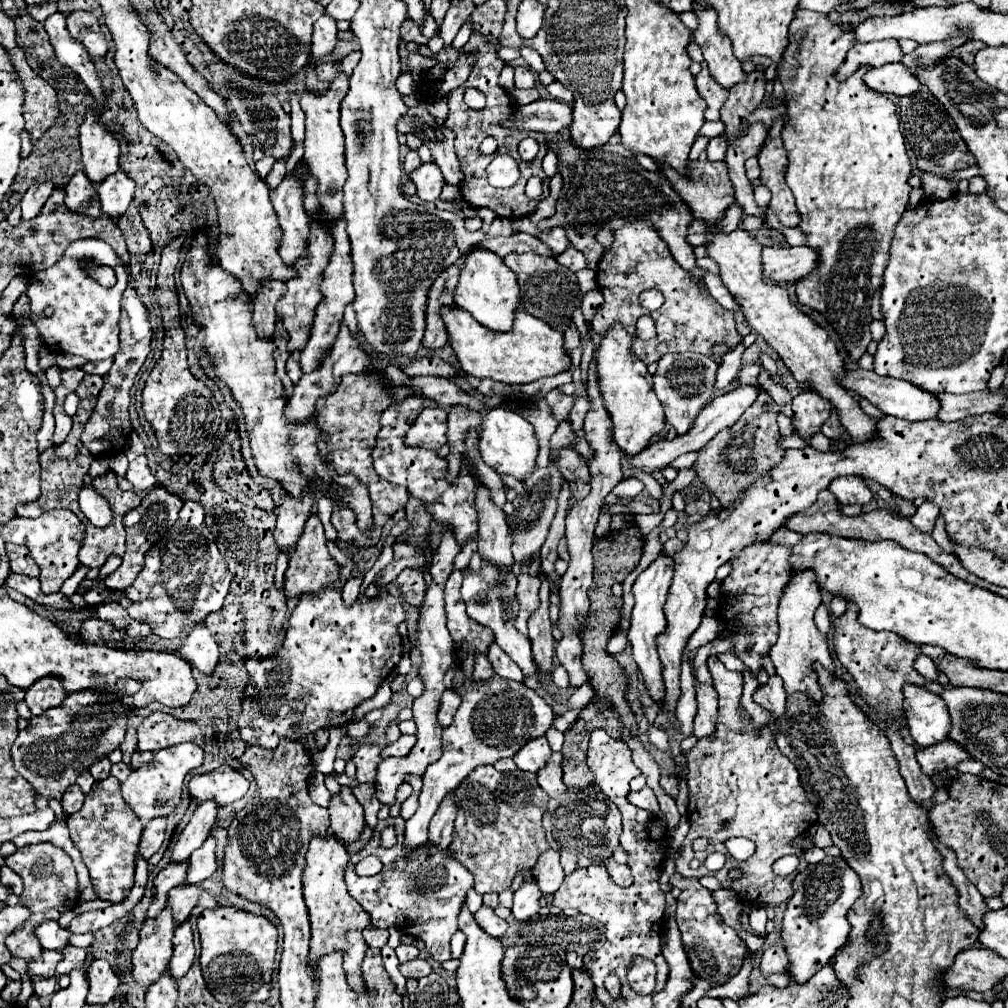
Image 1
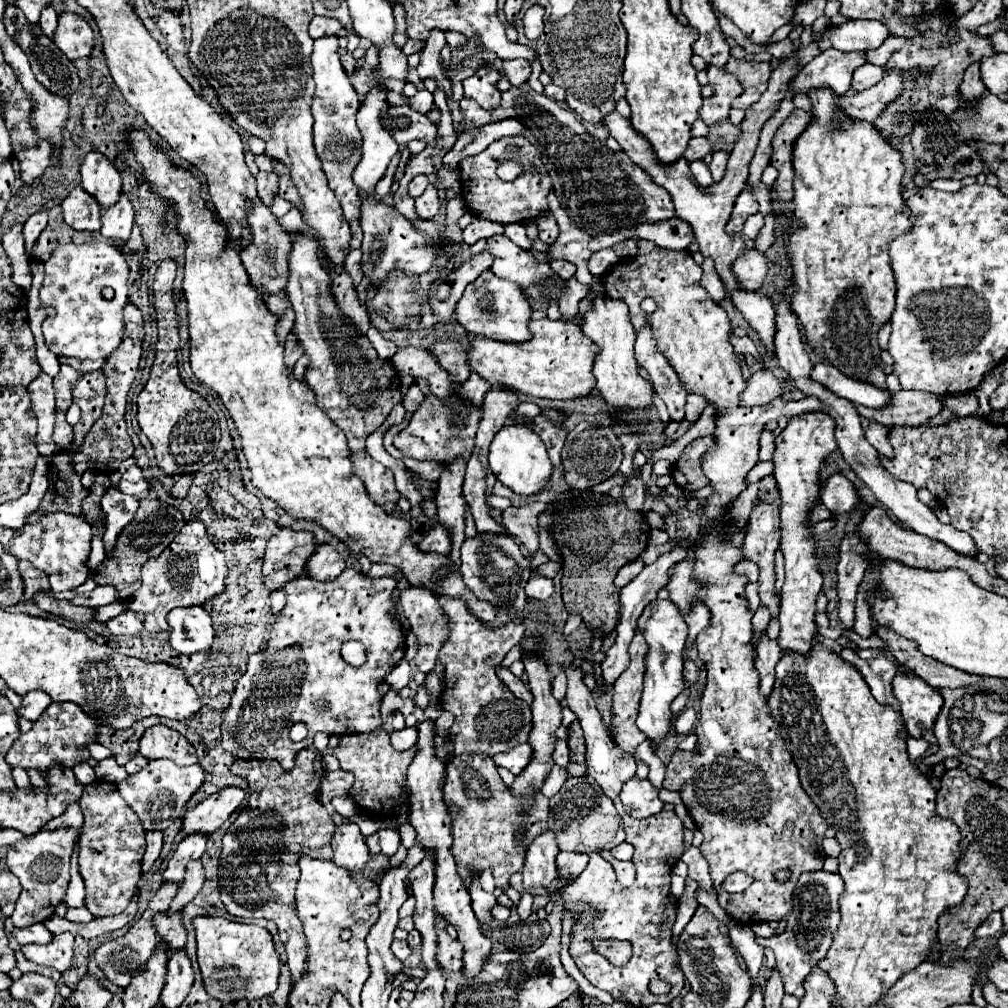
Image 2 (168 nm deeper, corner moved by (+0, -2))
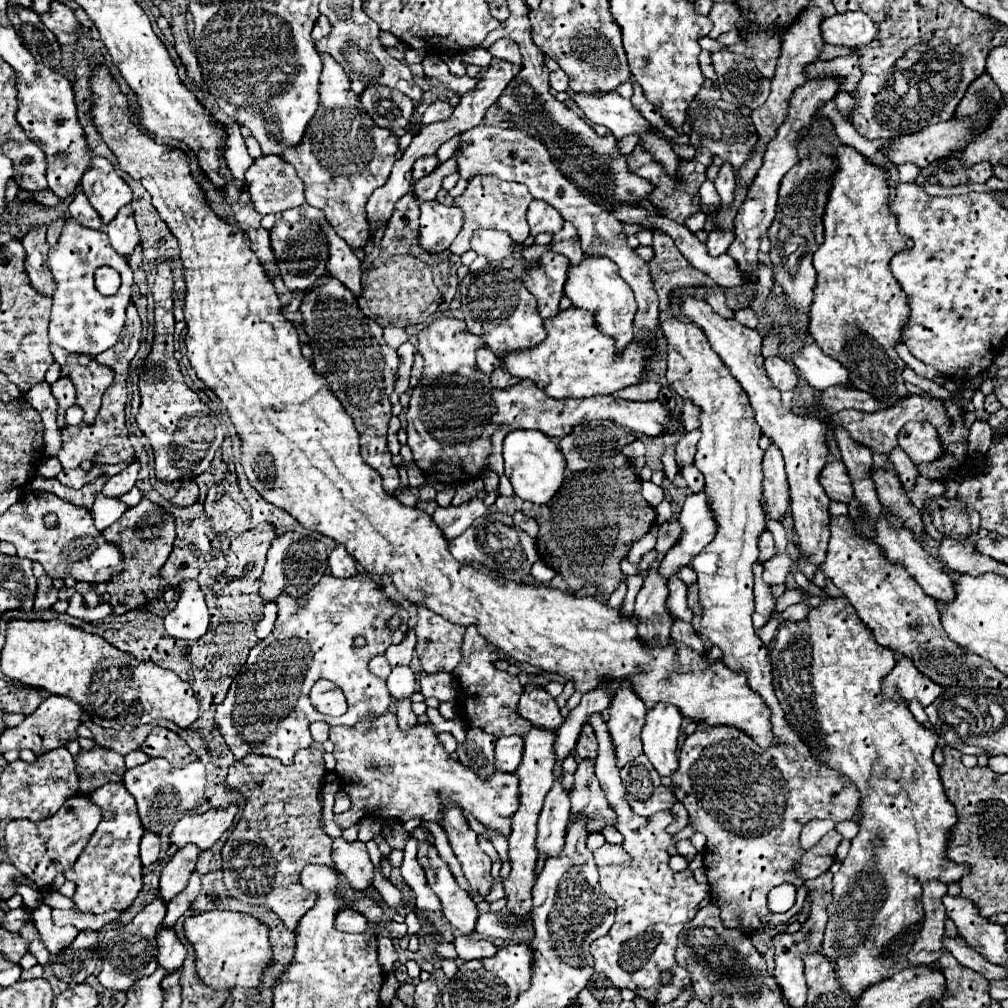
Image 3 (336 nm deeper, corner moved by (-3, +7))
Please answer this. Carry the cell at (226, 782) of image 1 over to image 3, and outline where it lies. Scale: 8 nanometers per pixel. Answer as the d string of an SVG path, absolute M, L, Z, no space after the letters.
M229 804L227 808L209 808L203 814L187 812L171 832L171 844L183 848L185 844L193 842L199 850L209 850L219 836L231 828L235 816L239 814L237 804Z

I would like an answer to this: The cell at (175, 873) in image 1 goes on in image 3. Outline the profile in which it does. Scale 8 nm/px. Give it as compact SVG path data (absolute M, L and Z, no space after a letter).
M157 896L153 902L149 902L127 926L119 930L107 930L103 934L103 940L99 944L99 952L103 954L101 958L101 972L99 972L99 982L101 986L109 990L121 990L127 992L139 978L149 976L157 968L157 948L155 948L155 932L161 926L165 918L165 902Z

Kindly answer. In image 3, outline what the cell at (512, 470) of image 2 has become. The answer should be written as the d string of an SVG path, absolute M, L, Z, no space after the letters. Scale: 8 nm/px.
M513 430L503 440L503 460L505 460L505 476L511 480L515 494L521 500L529 500L535 504L545 504L563 484L565 458L555 442L539 432L539 430Z

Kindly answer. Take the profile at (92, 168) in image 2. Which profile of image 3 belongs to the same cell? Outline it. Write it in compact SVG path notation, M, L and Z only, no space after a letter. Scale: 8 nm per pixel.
M99 156L91 160L91 168L83 174L81 188L91 206L99 212L103 224L109 224L115 218L115 212L131 202L131 188L117 176L111 162Z

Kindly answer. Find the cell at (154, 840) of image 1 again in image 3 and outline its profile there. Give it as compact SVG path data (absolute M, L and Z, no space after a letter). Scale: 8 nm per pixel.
M145 832L141 838L141 862L143 866L149 866L153 862L157 862L159 858L159 834L155 832Z

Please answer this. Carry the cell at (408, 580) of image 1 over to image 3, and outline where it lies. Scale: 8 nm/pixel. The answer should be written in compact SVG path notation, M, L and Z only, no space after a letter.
M417 604L417 654L425 672L451 672L459 664L459 644L465 628Z

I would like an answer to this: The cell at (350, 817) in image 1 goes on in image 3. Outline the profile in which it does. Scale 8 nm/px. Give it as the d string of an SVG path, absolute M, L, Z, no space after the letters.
M341 836L335 838L333 840L333 862L335 862L337 872L343 874L355 890L365 890L373 882L373 862L369 860L369 852L365 848L365 842L361 842L361 840L347 842Z

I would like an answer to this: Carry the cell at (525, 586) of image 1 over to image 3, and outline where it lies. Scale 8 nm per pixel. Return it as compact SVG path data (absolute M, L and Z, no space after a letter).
M471 624L465 630L465 638L461 644L461 662L457 664L457 668L451 672L453 678L457 680L459 688L463 694L467 694L463 708L465 708L465 718L477 718L479 722L485 722L481 726L483 732L493 734L495 738L503 738L503 736L527 736L527 732L531 730L531 722L525 720L519 712L517 712L517 702L521 696L521 682L517 676L511 676L507 672L501 672L495 668L495 662L499 660L497 648L493 644L489 644L479 632L477 628Z

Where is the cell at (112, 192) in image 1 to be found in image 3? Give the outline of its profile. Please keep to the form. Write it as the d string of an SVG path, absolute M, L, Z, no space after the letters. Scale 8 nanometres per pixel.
M129 204L117 212L117 216L105 226L105 230L109 234L111 246L123 256L129 256L133 248L139 244L139 232L137 232L133 210Z

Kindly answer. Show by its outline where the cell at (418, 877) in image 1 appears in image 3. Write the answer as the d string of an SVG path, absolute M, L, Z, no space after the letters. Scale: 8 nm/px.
M457 936L453 940L457 958L461 960L483 960L487 956L495 954L495 944L489 940L479 940L473 936Z

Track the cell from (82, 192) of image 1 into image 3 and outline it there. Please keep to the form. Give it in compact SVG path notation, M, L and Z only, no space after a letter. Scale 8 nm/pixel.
M83 192L75 194L73 202L69 204L69 214L71 214L73 220L77 220L85 228L93 228L93 230L103 228L101 216L95 212L95 208L89 204L89 200L87 200L87 196Z

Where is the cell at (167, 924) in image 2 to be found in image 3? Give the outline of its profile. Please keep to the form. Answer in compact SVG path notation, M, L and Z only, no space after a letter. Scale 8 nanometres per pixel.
M161 926L157 930L157 962L161 968L165 968L167 972L173 972L173 970L179 970L183 960L185 960L185 946L181 944L181 940L177 938L175 930L173 928L167 928L167 926Z

